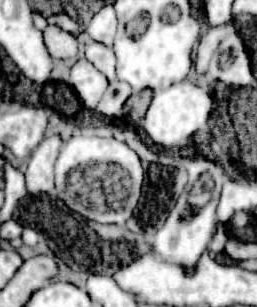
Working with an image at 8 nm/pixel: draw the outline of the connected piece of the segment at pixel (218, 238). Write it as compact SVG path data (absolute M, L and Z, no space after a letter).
M219 224L219 230L217 230L217 234L215 234L213 242L211 242L211 250L213 250L213 252L223 252L223 246L225 246L227 238L229 238L229 236L225 234L225 224Z

